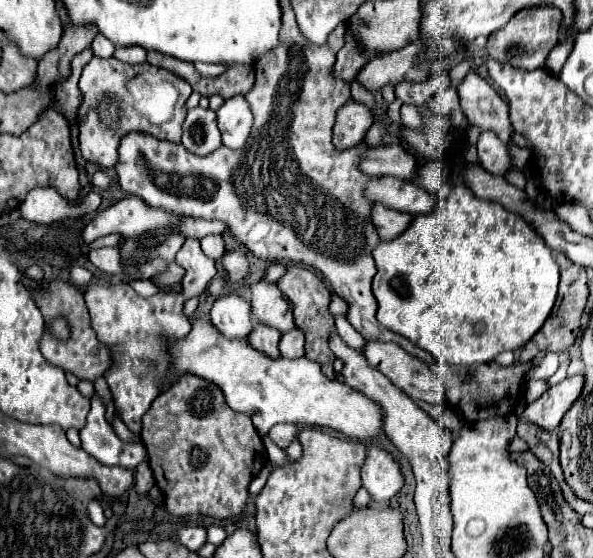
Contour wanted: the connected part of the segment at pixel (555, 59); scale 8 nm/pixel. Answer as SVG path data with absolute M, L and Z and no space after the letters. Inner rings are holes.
M568 38L568 40L564 42L564 46L556 46L556 48L550 52L550 56L548 56L548 60L546 60L546 68L548 68L554 76L558 76L558 72L560 72L562 64L564 64L564 60L566 60L566 56L568 56L572 44L574 44L574 40Z

